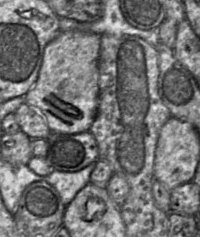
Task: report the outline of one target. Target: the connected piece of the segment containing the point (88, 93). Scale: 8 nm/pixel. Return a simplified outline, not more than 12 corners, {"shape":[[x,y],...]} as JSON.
{"shape":[[100,34],[46,45],[24,98],[52,132],[90,130]]}

